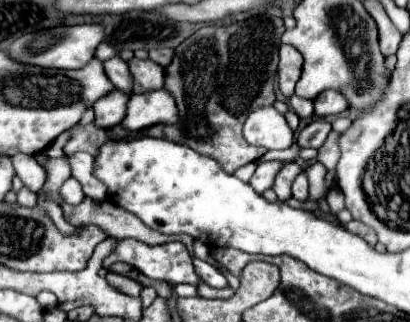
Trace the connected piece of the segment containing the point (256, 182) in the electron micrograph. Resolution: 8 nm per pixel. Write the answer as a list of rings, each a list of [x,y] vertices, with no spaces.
[[[268,161],[260,163],[250,179],[250,185],[256,193],[264,193],[266,189],[272,187],[272,181],[274,181],[274,175],[280,171],[284,165],[283,161]]]

